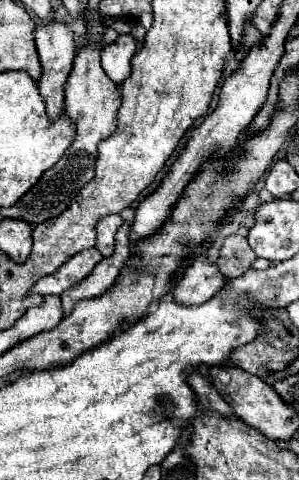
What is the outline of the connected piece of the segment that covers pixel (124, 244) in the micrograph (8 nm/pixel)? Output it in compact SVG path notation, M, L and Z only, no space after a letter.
M124 222L122 228L116 232L116 248L114 254L110 258L104 258L90 276L86 276L86 280L78 282L76 286L68 288L60 298L62 298L62 308L64 314L70 314L70 310L74 308L74 304L78 300L86 300L86 298L94 298L100 296L102 292L106 292L106 288L112 288L116 278L120 276L120 270L126 266L126 262L130 260L130 242L128 242L128 234L130 234L130 224Z

